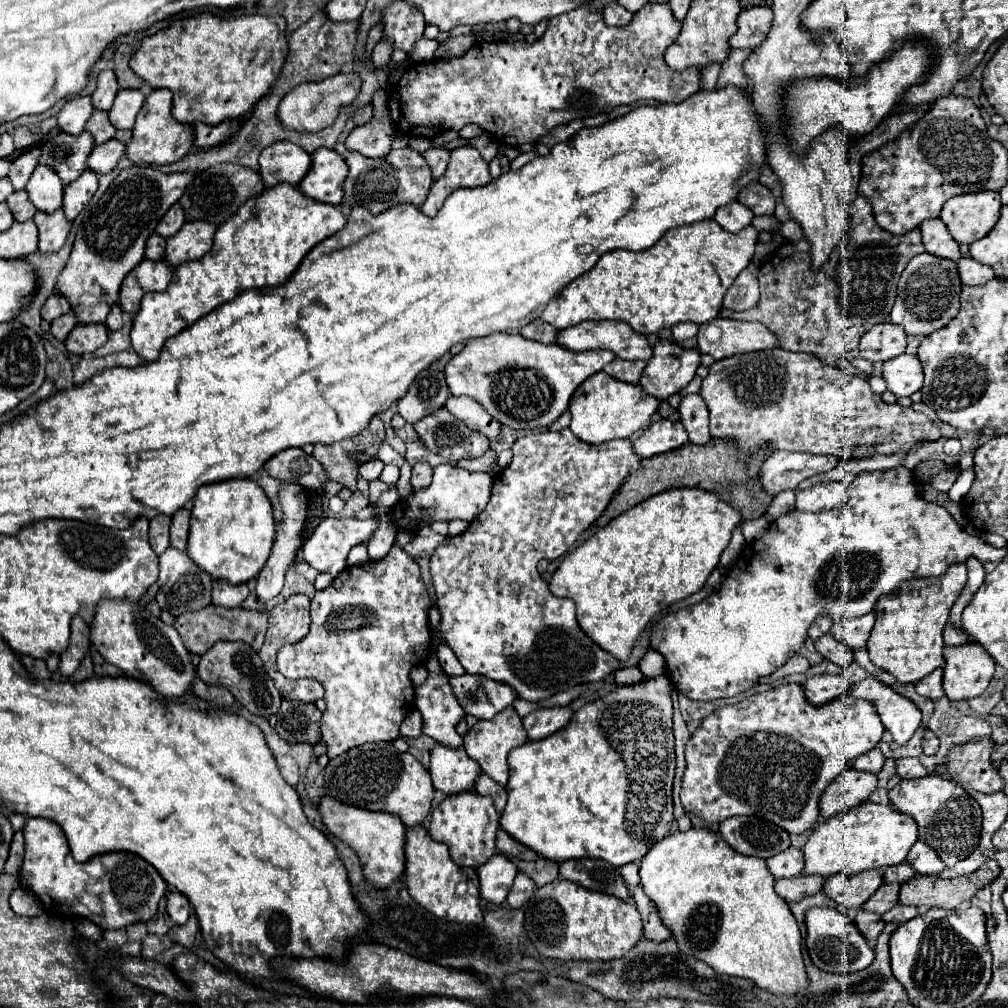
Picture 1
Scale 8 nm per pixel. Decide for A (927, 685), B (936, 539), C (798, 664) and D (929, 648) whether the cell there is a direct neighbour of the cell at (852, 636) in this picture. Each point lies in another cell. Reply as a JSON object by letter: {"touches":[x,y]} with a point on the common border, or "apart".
{"A":"apart","B":{"touches":[852,618]},"C":"apart","D":{"touches":[871,629]}}

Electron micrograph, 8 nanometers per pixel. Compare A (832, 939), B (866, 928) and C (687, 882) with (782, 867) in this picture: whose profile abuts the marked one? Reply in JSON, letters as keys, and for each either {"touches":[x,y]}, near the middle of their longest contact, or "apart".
{"A":"apart","B":"apart","C":{"touches":[769,871]}}

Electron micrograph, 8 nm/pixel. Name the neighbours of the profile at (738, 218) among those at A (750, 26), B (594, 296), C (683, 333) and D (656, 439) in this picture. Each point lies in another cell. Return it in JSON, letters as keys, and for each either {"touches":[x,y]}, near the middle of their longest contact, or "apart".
{"A":"apart","B":{"touches":[730,231]},"C":"apart","D":"apart"}

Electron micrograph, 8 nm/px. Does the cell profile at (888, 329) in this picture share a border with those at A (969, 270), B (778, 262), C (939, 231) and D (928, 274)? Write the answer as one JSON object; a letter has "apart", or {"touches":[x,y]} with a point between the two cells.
{"A":"apart","B":{"touches":[870,329]},"C":"apart","D":{"touches":[899,326]}}

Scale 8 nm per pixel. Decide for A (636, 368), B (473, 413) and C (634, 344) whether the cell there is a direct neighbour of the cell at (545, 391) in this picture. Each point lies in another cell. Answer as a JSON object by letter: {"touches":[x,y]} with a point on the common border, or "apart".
{"A":{"touches":[608,363]},"B":{"touches":[480,405]},"C":{"touches":[587,349]}}

